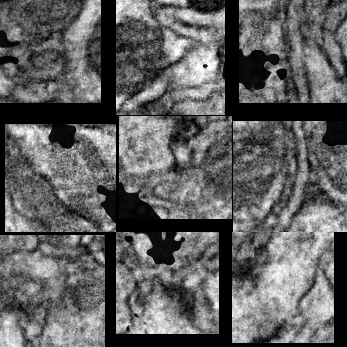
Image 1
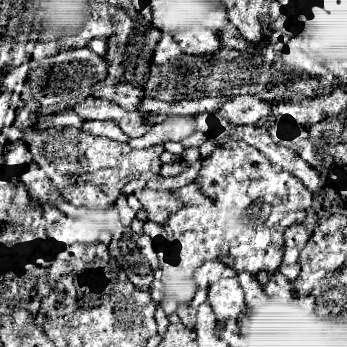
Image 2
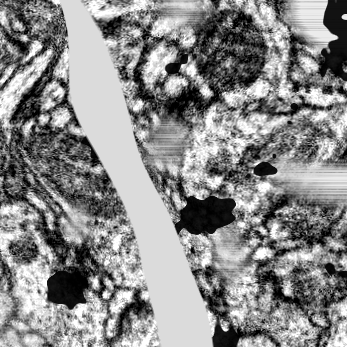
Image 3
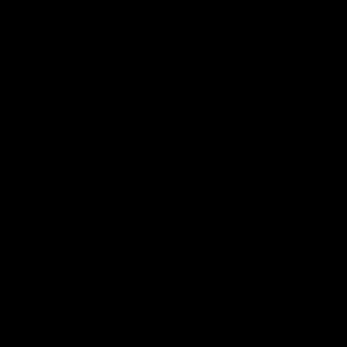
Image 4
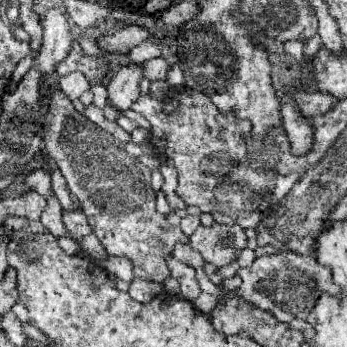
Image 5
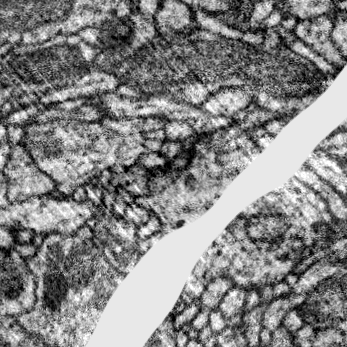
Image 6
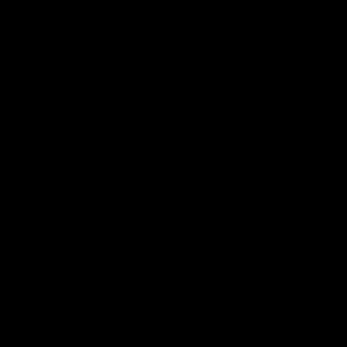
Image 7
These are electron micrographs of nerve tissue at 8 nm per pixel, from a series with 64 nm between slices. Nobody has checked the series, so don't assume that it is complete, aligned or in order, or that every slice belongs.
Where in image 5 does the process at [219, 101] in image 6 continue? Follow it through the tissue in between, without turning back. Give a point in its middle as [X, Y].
[76, 85]

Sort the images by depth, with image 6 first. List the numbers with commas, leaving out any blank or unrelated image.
6, 2, 1, 3, 5

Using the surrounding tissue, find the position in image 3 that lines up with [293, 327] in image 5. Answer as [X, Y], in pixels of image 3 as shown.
[310, 321]

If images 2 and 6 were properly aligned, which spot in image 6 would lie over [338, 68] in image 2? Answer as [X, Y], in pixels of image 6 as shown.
[326, 56]

